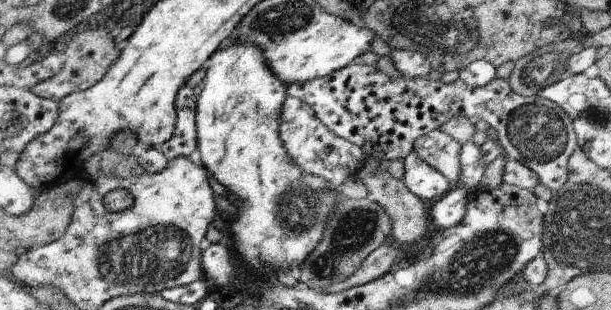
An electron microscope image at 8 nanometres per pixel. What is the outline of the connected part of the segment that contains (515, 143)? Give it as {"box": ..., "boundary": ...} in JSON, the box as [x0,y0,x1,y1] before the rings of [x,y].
{"box":[288,62,578,192],"boundary":[[[352,62],[327,77],[288,86],[288,96],[308,102],[333,133],[361,146],[365,156],[386,164],[405,159],[420,137],[441,128],[453,116],[474,122],[487,121],[497,131],[506,157],[531,166],[540,183],[552,192],[565,185],[569,157],[578,148],[572,122],[561,107],[538,95],[523,97],[513,92],[509,82],[501,78],[495,78],[483,87],[471,87],[461,78],[452,83],[406,76],[391,79],[375,64]]]}

